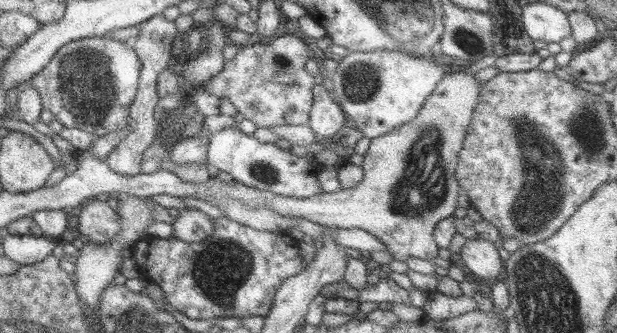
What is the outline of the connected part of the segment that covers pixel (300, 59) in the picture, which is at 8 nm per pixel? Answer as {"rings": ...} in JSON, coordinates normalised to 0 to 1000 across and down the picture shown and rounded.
{"rings":[[[462,99],[433,123],[384,141],[379,171],[363,180],[357,216],[324,267],[353,300],[370,300],[413,384],[493,372],[499,360],[509,252],[507,228],[493,210],[493,186],[501,174],[498,129],[499,120]]]}

